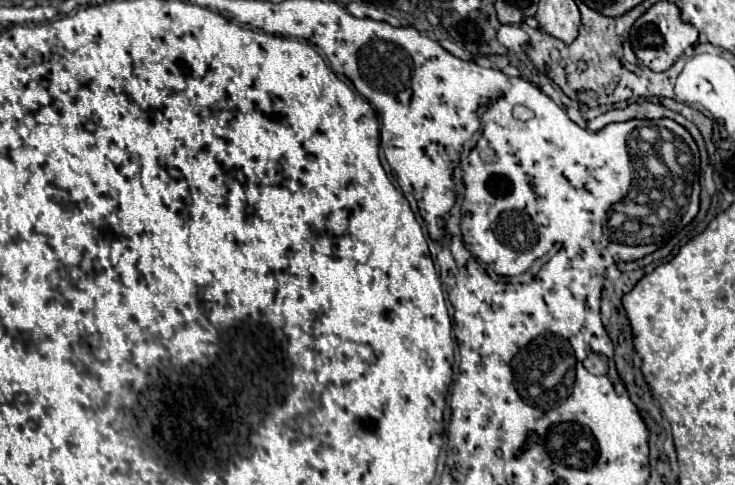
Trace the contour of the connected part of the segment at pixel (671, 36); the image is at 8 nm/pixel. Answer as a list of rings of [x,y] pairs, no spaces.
[[[657,2],[651,6],[635,24],[631,30],[631,44],[637,58],[649,66],[653,72],[667,70],[689,46],[697,42],[697,28],[693,24],[687,24],[679,16],[679,8],[671,2]]]

